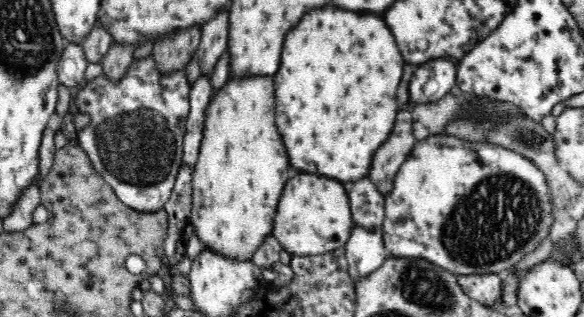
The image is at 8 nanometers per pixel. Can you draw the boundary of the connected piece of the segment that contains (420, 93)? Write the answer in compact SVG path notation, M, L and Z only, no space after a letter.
M440 57L416 66L408 84L413 104L434 102L456 90L457 65L448 57Z

